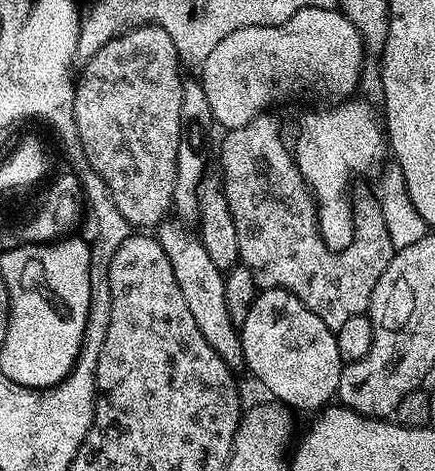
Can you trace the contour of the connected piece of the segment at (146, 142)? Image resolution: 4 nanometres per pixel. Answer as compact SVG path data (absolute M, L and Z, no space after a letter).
M149 25L146 27L133 27L125 31L123 35L119 36L118 41L107 43L105 47L98 49L98 53L94 53L94 57L90 57L90 61L85 63L78 71L76 92L74 93L74 125L78 137L82 141L84 160L94 169L94 173L98 173L98 177L102 177L102 181L106 181L106 185L114 199L114 205L118 205L118 213L122 213L122 217L126 217L126 221L136 229L155 228L165 222L167 215L164 214L169 214L172 211L174 173L176 172L176 158L178 157L178 145L181 136L180 118L182 117L184 79L182 74L180 75L180 70L182 70L180 54L174 49L174 41L170 37L170 33L166 33L166 29L161 27Z

